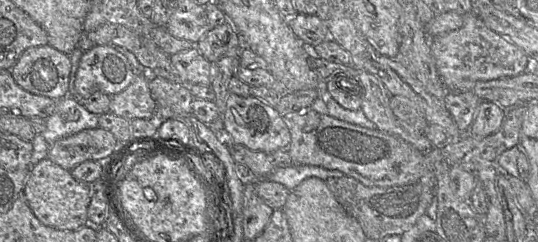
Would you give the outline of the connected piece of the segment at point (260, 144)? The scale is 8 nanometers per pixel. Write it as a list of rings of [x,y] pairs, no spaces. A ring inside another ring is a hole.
[[[229,93],[223,114],[223,125],[234,142],[254,151],[271,153],[288,148],[291,142],[290,131],[276,108],[254,96],[242,97]]]

